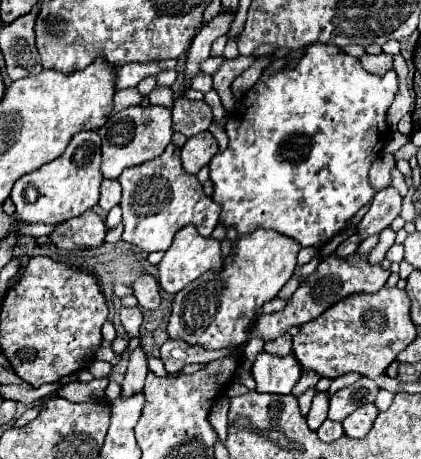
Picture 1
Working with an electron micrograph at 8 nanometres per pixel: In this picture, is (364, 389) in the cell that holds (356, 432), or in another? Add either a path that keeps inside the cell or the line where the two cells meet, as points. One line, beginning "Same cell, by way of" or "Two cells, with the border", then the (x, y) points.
Two cells, with the border (341, 423), (363, 404), (374, 403)

